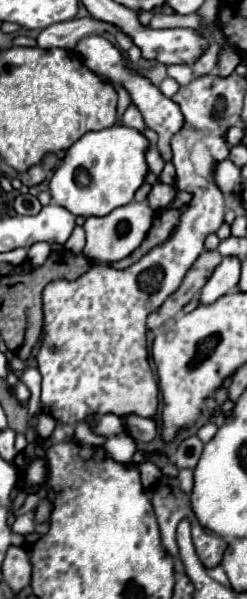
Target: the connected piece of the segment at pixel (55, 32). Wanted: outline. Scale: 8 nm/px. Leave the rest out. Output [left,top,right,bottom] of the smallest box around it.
[38,19,118,49]

